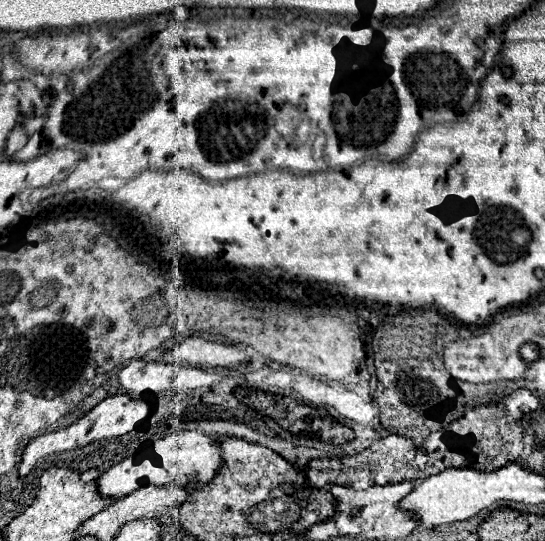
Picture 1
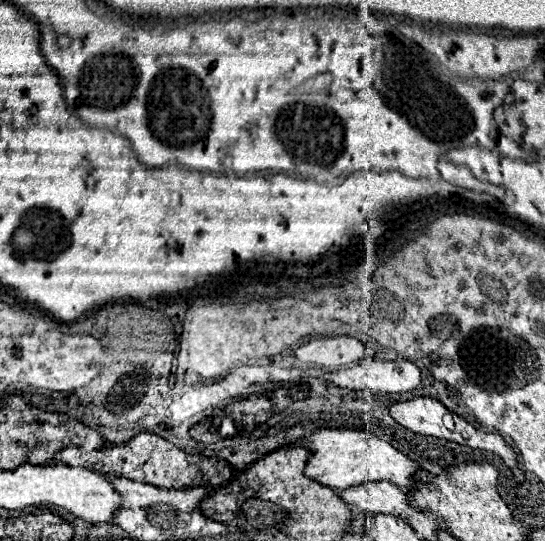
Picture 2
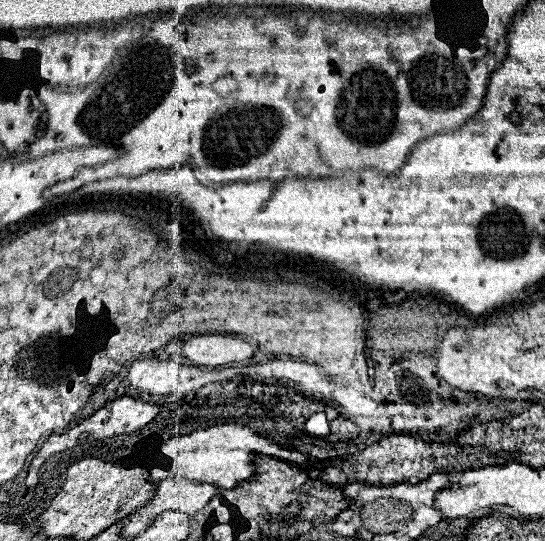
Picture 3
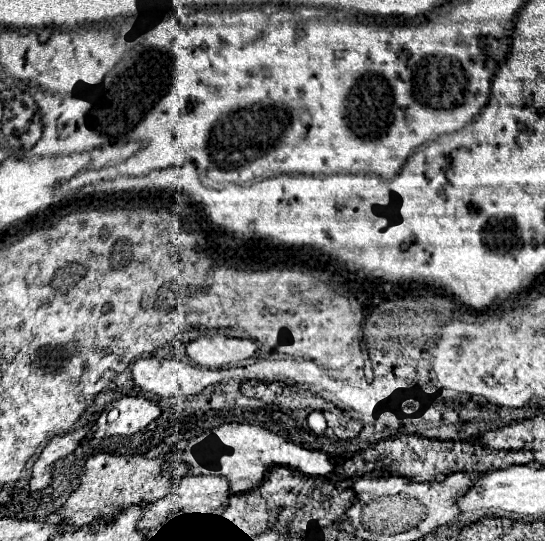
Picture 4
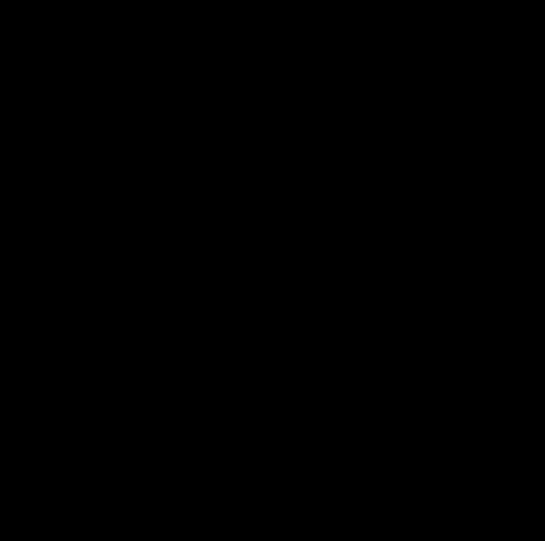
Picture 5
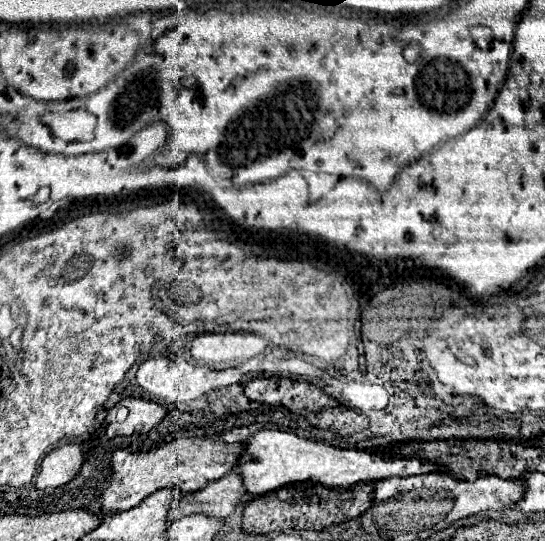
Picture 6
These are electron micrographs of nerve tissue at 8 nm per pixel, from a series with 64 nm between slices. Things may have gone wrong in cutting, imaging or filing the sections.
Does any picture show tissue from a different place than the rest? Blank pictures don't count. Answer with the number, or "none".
none

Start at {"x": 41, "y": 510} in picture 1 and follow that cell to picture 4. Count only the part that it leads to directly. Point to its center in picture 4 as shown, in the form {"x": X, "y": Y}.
{"x": 110, "y": 485}

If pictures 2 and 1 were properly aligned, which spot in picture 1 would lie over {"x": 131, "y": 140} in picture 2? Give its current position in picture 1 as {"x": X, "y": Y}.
{"x": 413, "y": 140}

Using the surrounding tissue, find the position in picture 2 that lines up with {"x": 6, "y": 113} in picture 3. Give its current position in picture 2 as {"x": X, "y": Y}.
{"x": 538, "y": 113}

